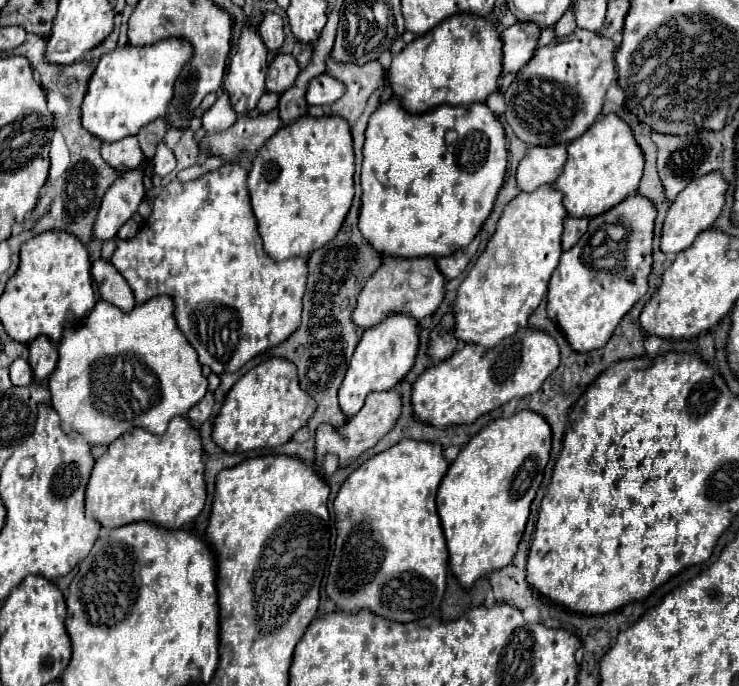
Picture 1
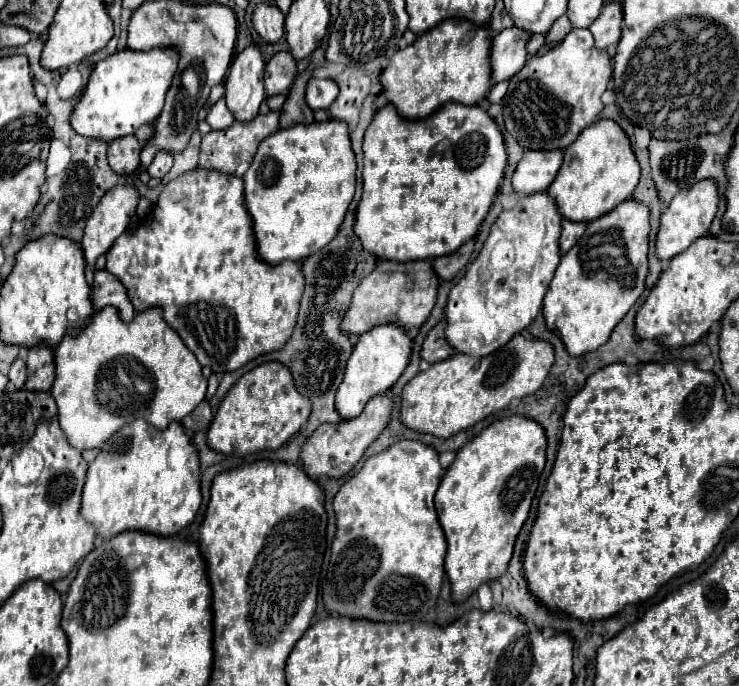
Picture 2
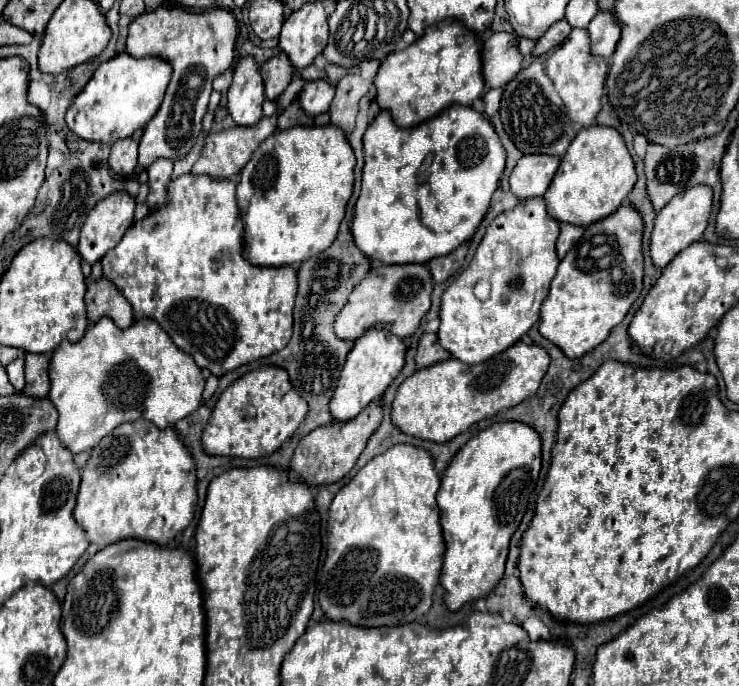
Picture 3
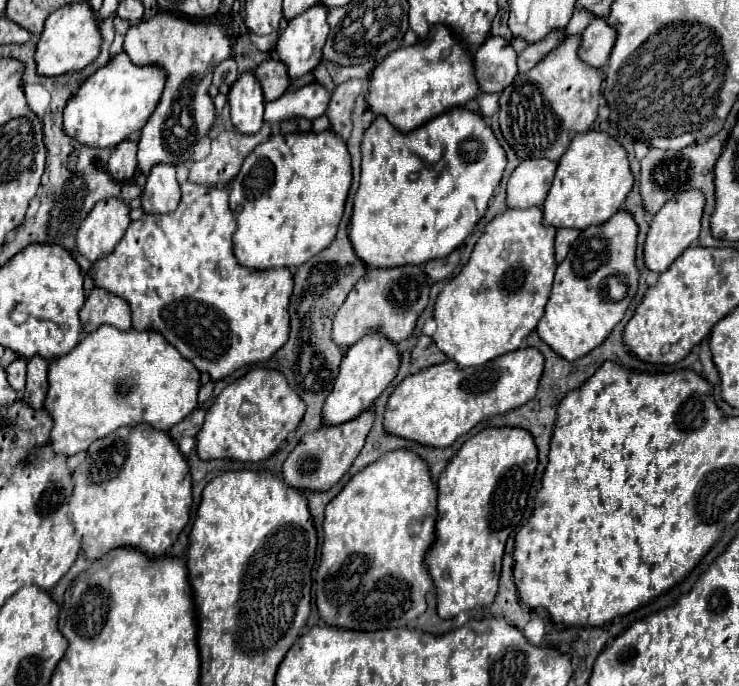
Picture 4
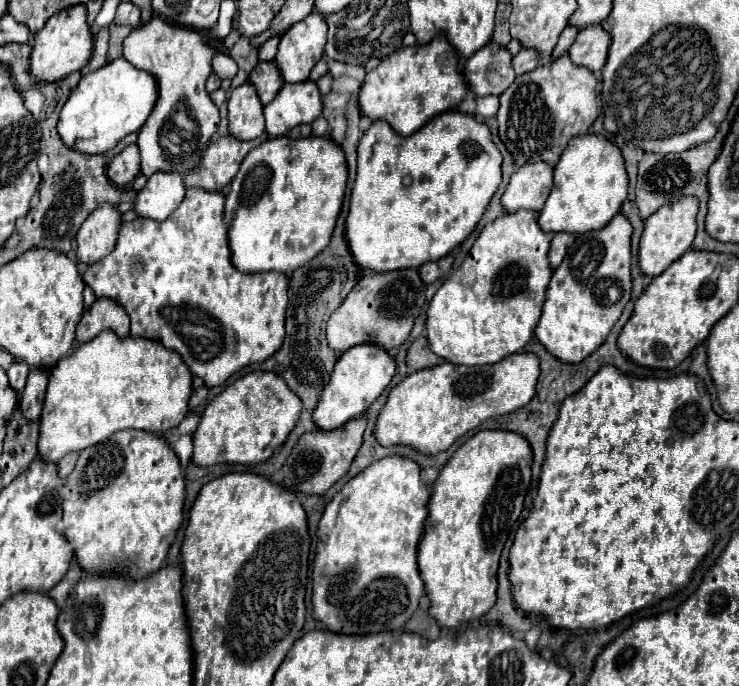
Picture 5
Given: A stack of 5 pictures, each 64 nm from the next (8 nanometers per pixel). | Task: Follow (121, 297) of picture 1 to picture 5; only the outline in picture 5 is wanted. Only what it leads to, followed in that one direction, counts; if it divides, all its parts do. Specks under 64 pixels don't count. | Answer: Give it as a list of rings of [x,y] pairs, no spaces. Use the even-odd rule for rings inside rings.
[[[102,296],[102,298],[96,298],[96,302],[88,310],[84,310],[78,322],[76,340],[78,342],[92,340],[96,334],[100,334],[106,328],[112,328],[118,336],[124,338],[130,334],[130,320],[124,308],[116,304],[116,300],[104,300]]]

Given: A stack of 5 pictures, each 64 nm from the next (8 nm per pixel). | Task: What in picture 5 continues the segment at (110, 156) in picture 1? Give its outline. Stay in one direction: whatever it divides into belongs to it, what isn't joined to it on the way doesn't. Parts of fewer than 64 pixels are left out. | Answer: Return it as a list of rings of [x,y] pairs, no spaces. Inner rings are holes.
[[[130,144],[126,146],[120,154],[116,154],[110,164],[108,164],[108,178],[116,184],[116,186],[128,186],[136,174],[140,172],[140,156],[138,156],[138,146]]]

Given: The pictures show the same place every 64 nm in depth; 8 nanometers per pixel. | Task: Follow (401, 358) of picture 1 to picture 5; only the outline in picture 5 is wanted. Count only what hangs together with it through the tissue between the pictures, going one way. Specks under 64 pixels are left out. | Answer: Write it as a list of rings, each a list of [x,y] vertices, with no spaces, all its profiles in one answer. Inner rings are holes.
[[[362,344],[360,348],[352,348],[352,352],[344,352],[338,358],[332,378],[324,388],[320,402],[314,410],[316,426],[322,430],[334,430],[346,424],[348,420],[362,416],[368,410],[368,406],[390,384],[394,374],[396,374],[396,362],[388,352],[384,352],[384,348],[372,348],[372,344]]]

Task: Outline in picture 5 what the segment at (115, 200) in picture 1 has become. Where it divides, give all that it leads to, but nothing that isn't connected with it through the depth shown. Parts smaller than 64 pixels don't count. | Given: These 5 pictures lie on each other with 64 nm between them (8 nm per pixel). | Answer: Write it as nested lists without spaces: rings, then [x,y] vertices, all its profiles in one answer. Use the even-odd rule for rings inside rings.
[[[102,204],[84,220],[76,234],[76,256],[82,264],[94,264],[116,246],[122,228],[122,212],[114,204]]]

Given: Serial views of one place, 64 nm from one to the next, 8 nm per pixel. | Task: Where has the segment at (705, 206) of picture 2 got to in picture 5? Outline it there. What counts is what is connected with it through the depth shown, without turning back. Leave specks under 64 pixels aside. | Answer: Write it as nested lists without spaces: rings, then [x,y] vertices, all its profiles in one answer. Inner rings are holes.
[[[682,196],[672,204],[664,204],[658,212],[654,212],[646,220],[646,228],[638,248],[638,264],[644,274],[658,276],[662,274],[674,260],[678,260],[684,252],[690,250],[694,236],[696,236],[696,216],[698,216],[700,202],[694,196]]]

